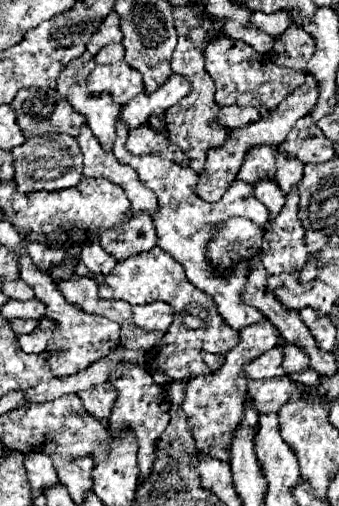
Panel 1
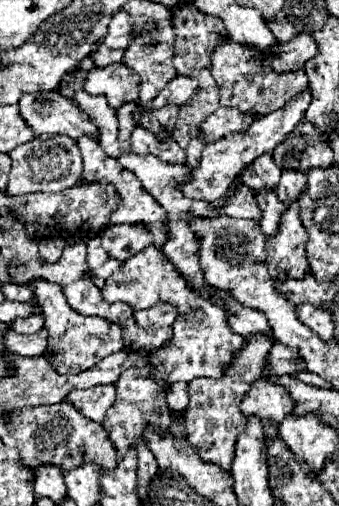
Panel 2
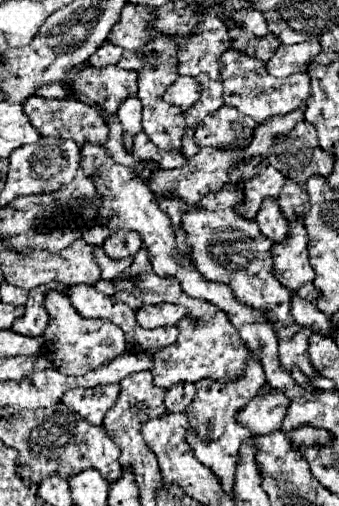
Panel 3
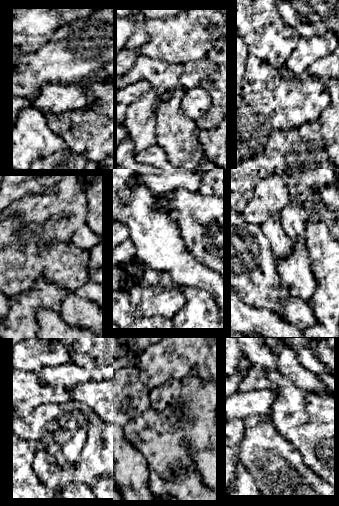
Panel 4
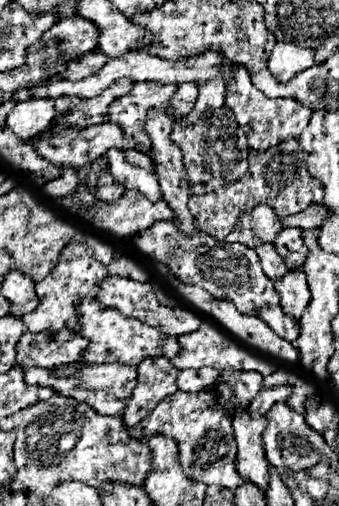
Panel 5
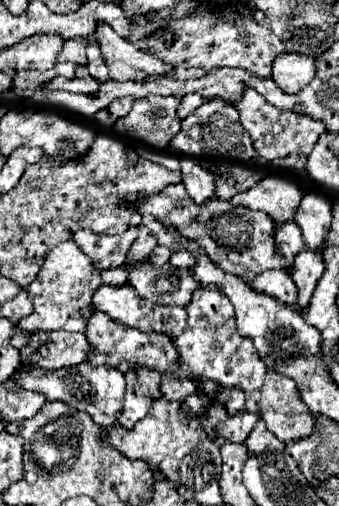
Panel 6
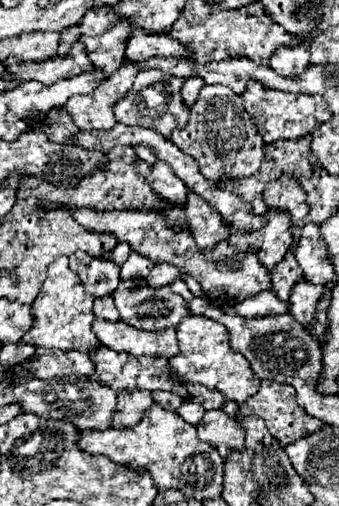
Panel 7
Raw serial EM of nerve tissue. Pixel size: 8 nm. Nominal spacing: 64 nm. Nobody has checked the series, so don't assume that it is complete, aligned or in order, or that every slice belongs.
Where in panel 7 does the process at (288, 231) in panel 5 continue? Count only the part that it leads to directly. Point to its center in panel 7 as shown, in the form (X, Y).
(311, 251)

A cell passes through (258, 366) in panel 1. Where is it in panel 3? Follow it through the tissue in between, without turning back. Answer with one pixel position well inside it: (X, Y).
(293, 354)

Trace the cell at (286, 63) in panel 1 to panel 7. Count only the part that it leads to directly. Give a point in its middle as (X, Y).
(289, 61)

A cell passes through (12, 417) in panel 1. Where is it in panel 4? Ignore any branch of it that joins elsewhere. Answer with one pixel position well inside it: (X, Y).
(73, 443)

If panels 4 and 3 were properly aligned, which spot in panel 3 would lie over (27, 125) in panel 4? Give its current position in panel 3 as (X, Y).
(11, 119)

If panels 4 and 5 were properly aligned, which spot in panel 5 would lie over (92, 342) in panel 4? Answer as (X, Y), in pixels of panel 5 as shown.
(94, 336)

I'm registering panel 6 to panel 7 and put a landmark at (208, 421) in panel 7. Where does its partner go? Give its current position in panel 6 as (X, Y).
(210, 415)

